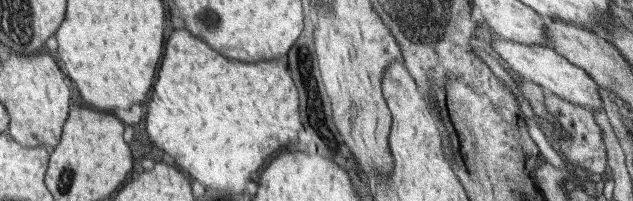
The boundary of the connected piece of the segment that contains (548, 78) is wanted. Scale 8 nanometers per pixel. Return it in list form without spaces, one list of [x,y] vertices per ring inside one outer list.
[[[495,36],[490,41],[489,49],[497,58],[503,58],[510,68],[522,74],[526,79],[534,81],[537,85],[552,92],[572,104],[583,105],[592,110],[602,109],[603,99],[599,84],[588,75],[587,71],[579,65],[572,64],[567,57],[557,53],[554,48],[542,44],[520,44]]]

